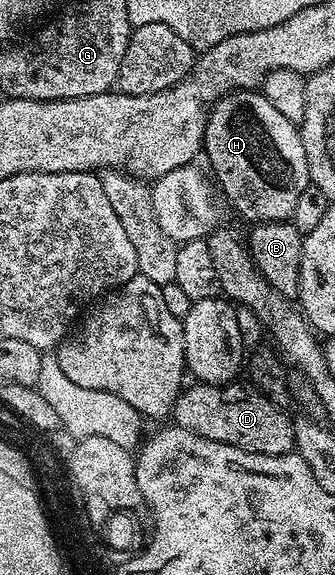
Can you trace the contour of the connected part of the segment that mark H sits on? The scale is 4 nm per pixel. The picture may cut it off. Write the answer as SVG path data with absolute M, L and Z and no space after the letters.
M240 89L234 93L226 93L216 101L207 115L203 147L205 158L211 164L210 172L222 196L223 193L227 196L228 203L247 223L291 220L293 207L297 207L301 191L305 191L305 187L311 184L309 163L305 159L305 147L301 143L298 124L285 119L285 115L281 115L281 111L277 111L277 107L273 107L273 103L265 99L262 91Z

